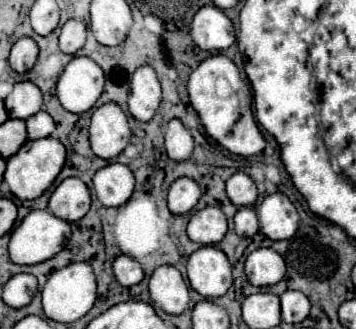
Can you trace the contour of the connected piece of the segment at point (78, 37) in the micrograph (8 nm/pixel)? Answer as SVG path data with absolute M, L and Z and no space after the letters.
M68 19L60 29L60 51L78 53L86 41L86 23L80 19Z

